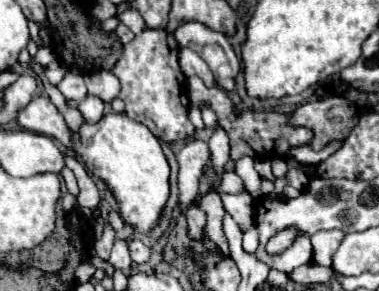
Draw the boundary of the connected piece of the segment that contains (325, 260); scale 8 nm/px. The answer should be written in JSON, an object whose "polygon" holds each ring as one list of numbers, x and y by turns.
{"polygon":[[338,229,318,231,310,239,312,239,312,247,314,247,314,263,318,263,322,267,330,267,332,257,344,239,344,233]]}

